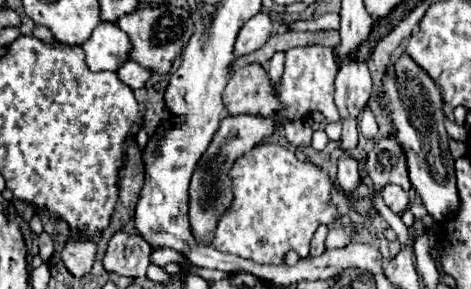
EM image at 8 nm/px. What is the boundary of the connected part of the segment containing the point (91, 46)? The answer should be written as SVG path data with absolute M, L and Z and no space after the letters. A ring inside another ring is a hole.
M101 22L81 48L89 70L117 70L125 60L129 60L131 42L129 36L115 24Z

